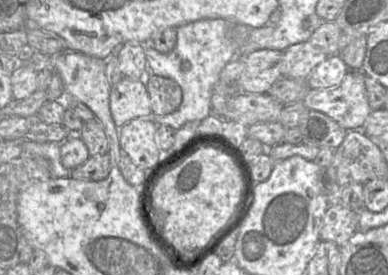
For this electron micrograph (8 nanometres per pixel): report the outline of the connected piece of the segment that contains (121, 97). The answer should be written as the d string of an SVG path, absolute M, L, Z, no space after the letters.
M124 77L112 85L110 110L117 127L135 118L151 117L152 109L145 81Z

